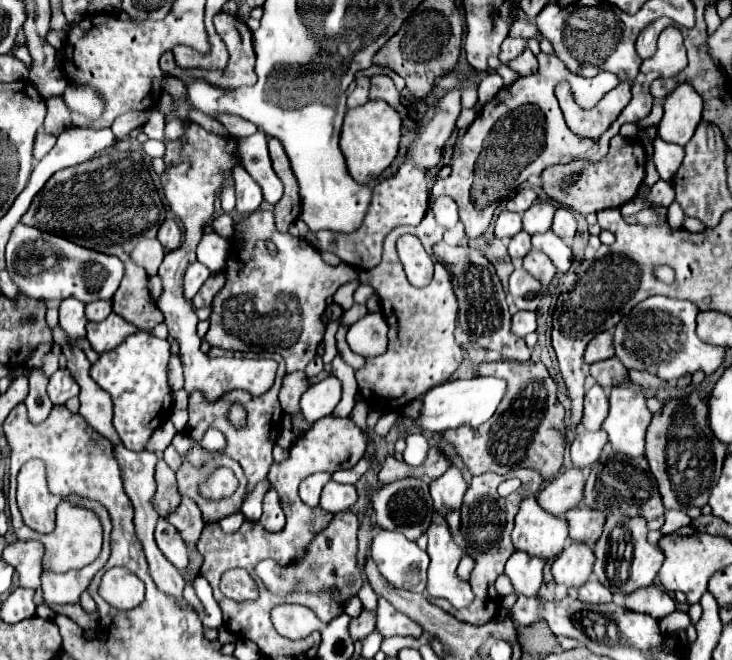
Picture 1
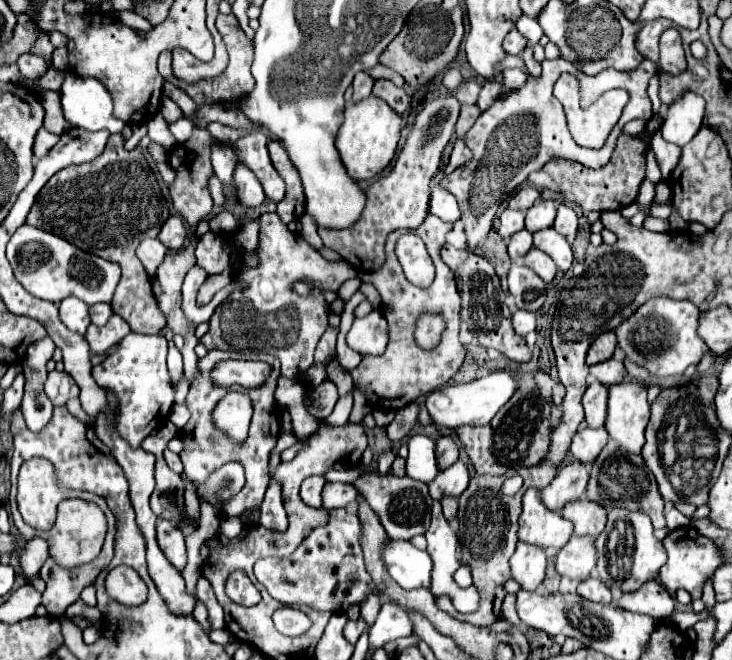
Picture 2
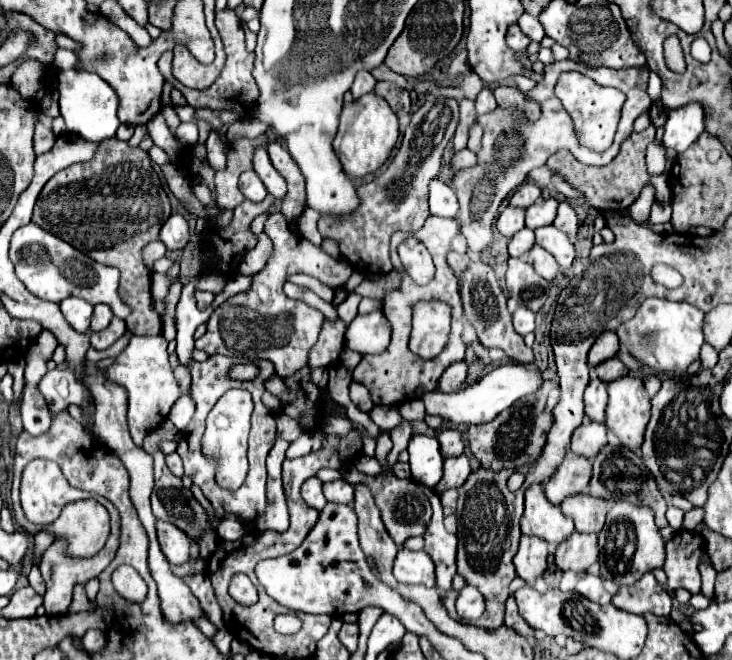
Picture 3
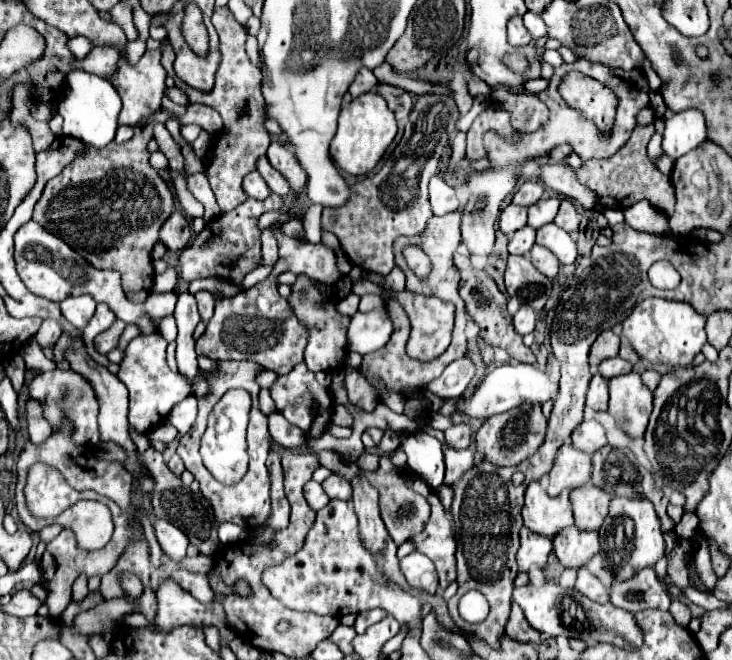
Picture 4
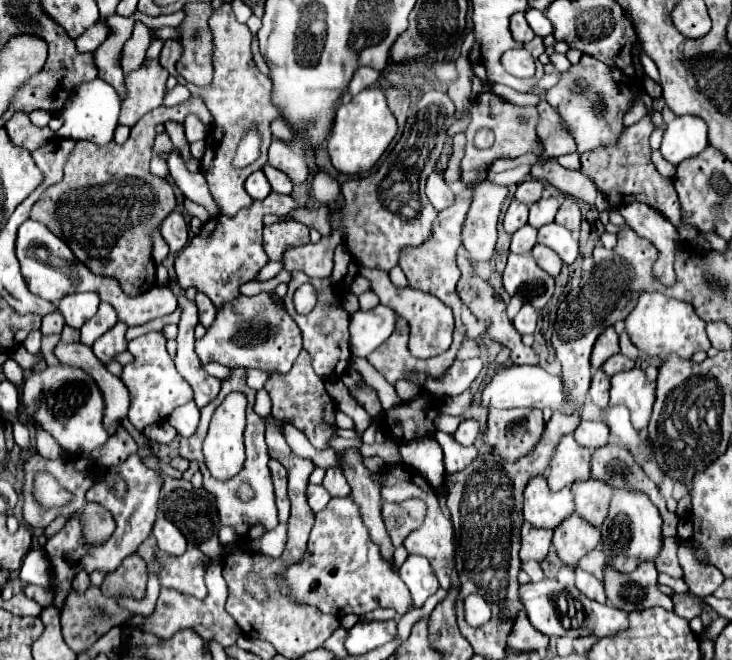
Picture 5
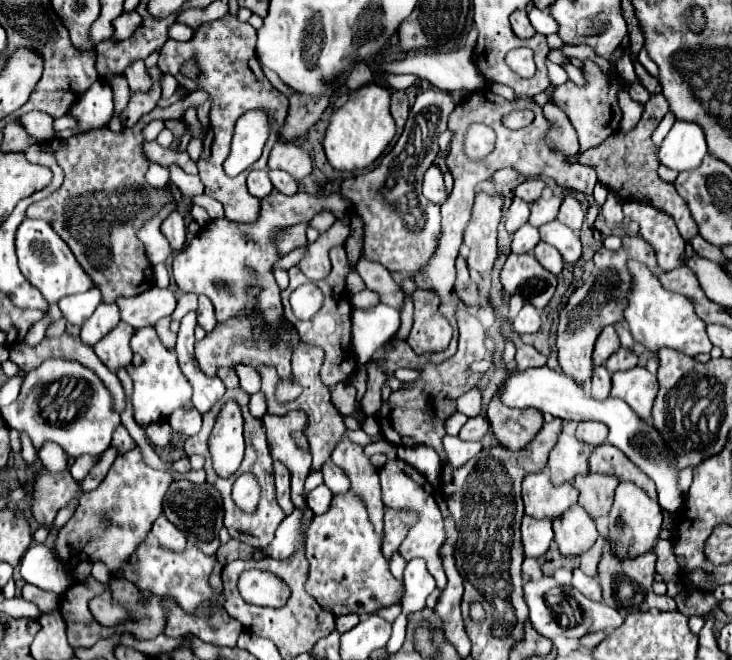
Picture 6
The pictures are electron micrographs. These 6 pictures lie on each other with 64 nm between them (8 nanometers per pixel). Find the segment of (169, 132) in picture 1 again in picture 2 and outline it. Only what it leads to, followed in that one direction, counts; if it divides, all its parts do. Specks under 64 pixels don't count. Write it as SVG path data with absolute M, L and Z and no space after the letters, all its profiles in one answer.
M180 118L180 120L172 122L168 128L170 128L170 132L174 134L174 138L176 138L178 142L184 142L184 140L188 140L188 136L192 136L194 124L192 124L188 118Z

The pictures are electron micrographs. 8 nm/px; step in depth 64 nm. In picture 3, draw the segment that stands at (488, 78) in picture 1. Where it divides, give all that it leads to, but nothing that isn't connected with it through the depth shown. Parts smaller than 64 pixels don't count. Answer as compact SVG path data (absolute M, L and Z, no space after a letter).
M484 88L478 98L476 98L476 112L478 114L484 114L484 112L490 112L492 108L496 108L496 100L494 100L494 94L492 94L492 88Z

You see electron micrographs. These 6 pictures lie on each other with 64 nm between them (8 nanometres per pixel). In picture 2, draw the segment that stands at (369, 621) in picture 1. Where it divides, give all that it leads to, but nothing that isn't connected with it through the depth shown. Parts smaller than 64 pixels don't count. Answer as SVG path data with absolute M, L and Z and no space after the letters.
M358 618L358 620L350 620L348 624L346 624L346 628L344 628L344 636L346 636L346 640L350 642L350 644L356 644L356 640L360 638L360 634L366 630L366 622L362 620L362 618Z

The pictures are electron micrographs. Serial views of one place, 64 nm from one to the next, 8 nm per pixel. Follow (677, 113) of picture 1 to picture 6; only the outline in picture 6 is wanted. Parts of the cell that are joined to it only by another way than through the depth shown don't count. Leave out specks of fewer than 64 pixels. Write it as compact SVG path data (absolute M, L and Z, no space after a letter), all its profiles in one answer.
M676 120L660 144L658 158L672 170L692 170L708 152L704 130L696 122Z

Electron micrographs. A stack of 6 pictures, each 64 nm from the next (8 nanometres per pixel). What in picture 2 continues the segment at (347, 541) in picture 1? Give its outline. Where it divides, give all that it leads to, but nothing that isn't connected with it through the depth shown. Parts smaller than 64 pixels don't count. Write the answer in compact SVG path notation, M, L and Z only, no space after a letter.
M344 508L332 510L330 512L330 520L326 526L316 528L302 544L300 548L296 548L296 552L288 558L262 558L254 564L254 576L258 578L260 584L264 584L264 588L268 590L268 594L272 598L276 598L282 604L308 604L320 612L334 612L334 614L342 614L346 612L352 604L360 604L366 594L370 590L376 592L372 578L368 576L366 568L364 568L364 558L362 558L362 548L360 548L360 532L362 532L362 524L358 520L356 514L350 514Z

